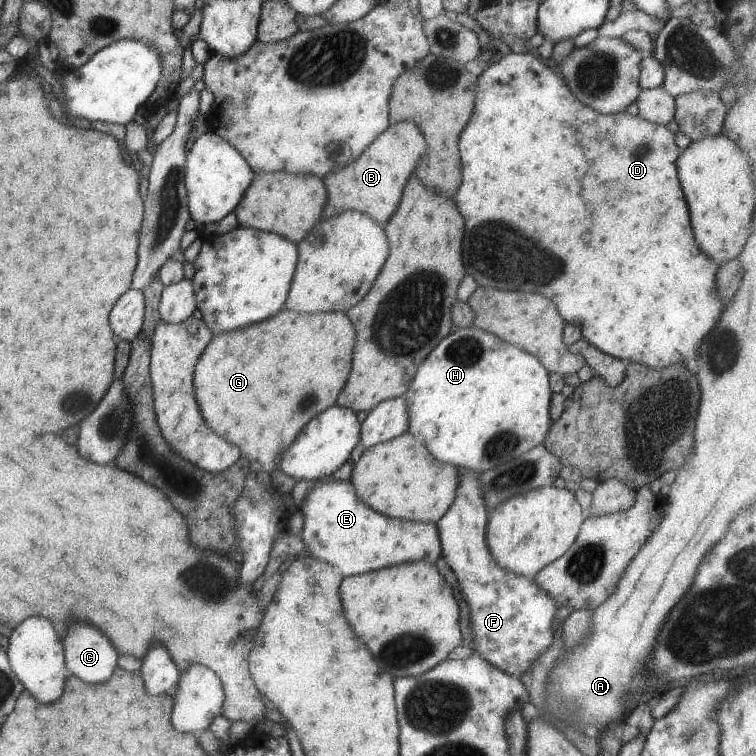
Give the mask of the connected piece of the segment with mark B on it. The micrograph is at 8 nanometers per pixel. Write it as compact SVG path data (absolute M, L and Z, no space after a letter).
M395 122L393 126L387 126L361 152L359 158L323 176L327 202L323 206L321 218L331 218L345 210L359 210L371 216L373 222L385 225L383 222L395 214L403 184L407 178L414 176L415 166L421 160L421 154L425 154L425 148L425 140L413 122Z

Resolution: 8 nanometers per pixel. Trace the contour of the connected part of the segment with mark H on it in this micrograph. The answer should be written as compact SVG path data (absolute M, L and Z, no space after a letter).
M473 326L458 328L458 330L451 332L451 334L445 336L445 338L441 338L440 342L437 342L437 346L431 350L431 353L417 368L414 378L411 380L407 391L403 394L405 406L407 406L407 434L421 442L433 459L453 467L459 467L463 470L479 474L481 471L494 468L495 466L507 462L507 460L520 456L523 452L527 452L527 450L539 445L543 441L543 438L547 435L550 425L552 424L552 420L549 417L549 403L551 397L548 373L545 368L537 362L537 358L533 358L531 354L519 350L519 348L511 346L511 344L501 342L499 338L495 338L493 334L483 332L483 330L479 330L479 328Z

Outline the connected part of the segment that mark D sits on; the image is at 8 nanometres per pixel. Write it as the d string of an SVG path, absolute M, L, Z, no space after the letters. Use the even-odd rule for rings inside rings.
M534 51L506 54L495 64L489 64L477 76L473 112L465 128L461 130L457 142L461 158L461 184L455 192L455 206L465 220L463 244L461 244L465 273L475 278L474 282L481 287L531 294L537 292L547 296L551 302L555 302L556 310L564 323L575 324L581 330L582 339L587 344L611 358L638 363L654 370L660 370L677 362L685 364L697 356L695 354L697 348L701 346L707 332L713 328L717 318L721 316L723 306L715 294L717 262L705 258L695 246L689 224L689 212L681 184L677 180L676 160L681 152L675 145L674 135L665 125L652 124L625 111L605 115L585 107L571 95L561 78L545 66L544 60L537 57L539 56ZM595 194L603 198L591 202L589 198ZM489 222L513 224L521 232L513 232L513 226L481 226ZM551 282L555 282L555 288L549 288Z

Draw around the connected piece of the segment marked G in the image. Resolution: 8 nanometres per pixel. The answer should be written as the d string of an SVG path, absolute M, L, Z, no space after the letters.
M279 310L275 316L265 318L261 322L231 330L231 332L223 332L211 338L208 346L201 352L201 356L195 362L192 384L194 390L194 398L199 408L199 414L203 418L209 430L213 430L213 434L217 434L219 438L223 438L225 442L237 446L241 458L245 458L245 462L249 464L249 471L257 474L258 472L265 472L268 475L272 474L278 469L278 458L281 458L281 452L285 450L291 442L294 442L297 434L301 432L301 428L320 414L325 408L330 408L336 405L339 392L343 389L347 382L350 372L350 363L353 353L353 346L355 345L355 332L349 318L346 314L341 312L313 312L313 314L295 314L289 310Z

